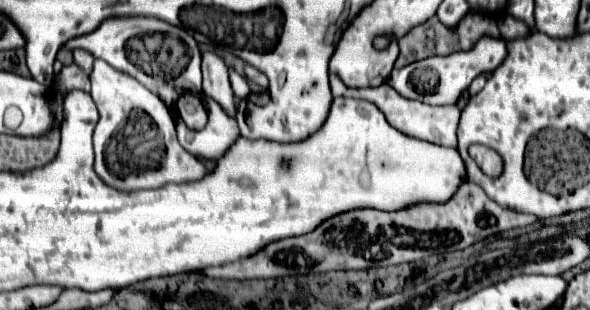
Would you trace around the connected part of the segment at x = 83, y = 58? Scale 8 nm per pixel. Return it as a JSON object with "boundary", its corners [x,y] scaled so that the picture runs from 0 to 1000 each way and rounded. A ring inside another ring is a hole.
{"boundary":[[[136,158],[125,165],[125,203],[129,203],[136,223],[142,223],[146,235],[156,229],[156,197],[159,197],[159,184],[149,177],[146,165],[136,165]]]}

